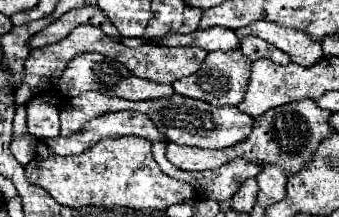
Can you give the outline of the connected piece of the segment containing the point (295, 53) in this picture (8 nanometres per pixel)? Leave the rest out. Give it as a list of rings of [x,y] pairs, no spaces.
[[[256,21],[252,25],[246,25],[244,29],[236,29],[236,35],[240,39],[248,37],[248,35],[260,37],[260,39],[272,43],[274,47],[278,47],[280,51],[288,53],[290,61],[296,65],[312,67],[314,63],[318,63],[322,59],[322,47],[318,45],[318,41],[312,41],[302,31],[286,29],[286,27],[280,27],[270,21]]]

